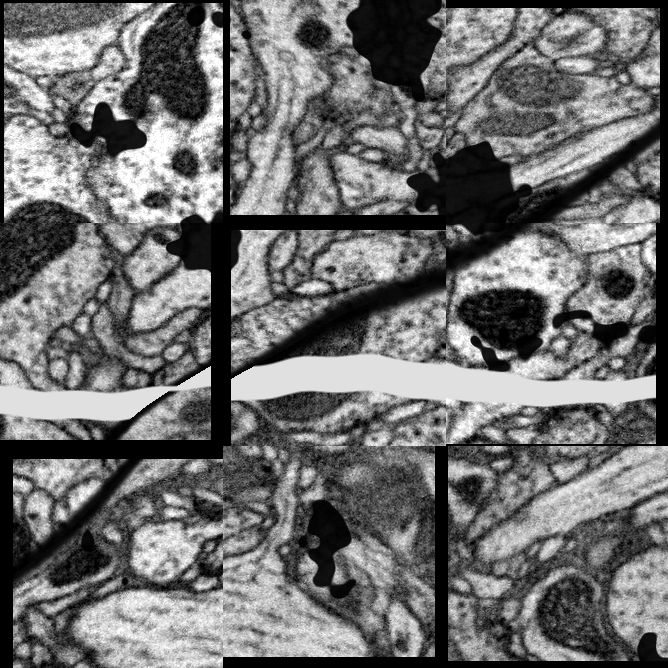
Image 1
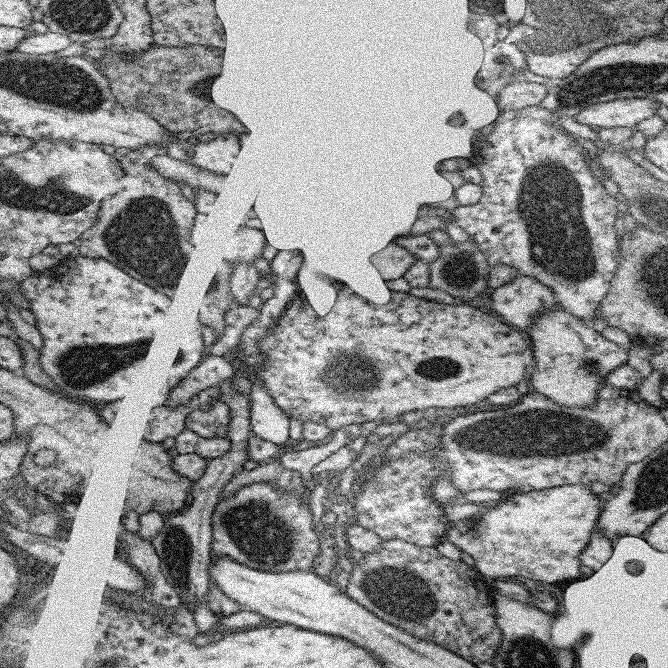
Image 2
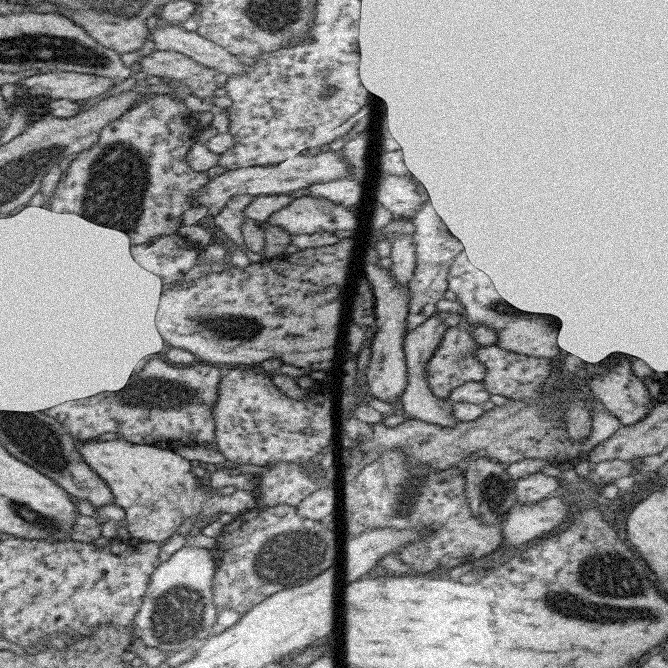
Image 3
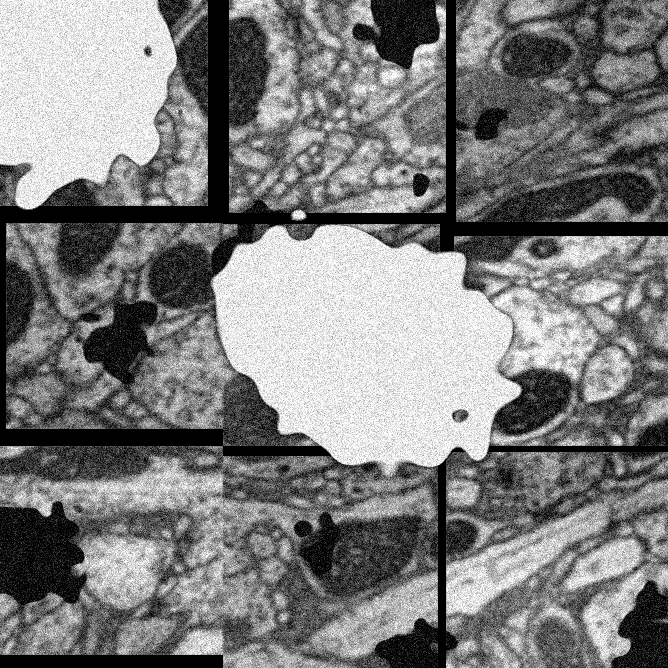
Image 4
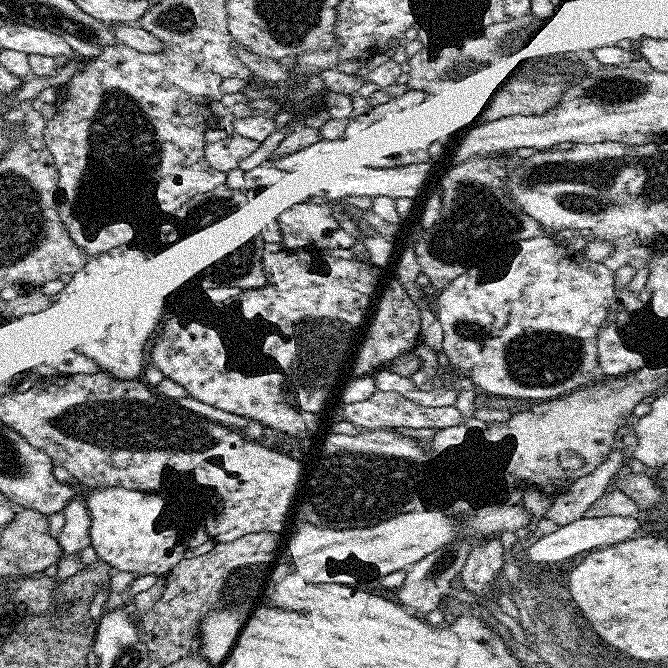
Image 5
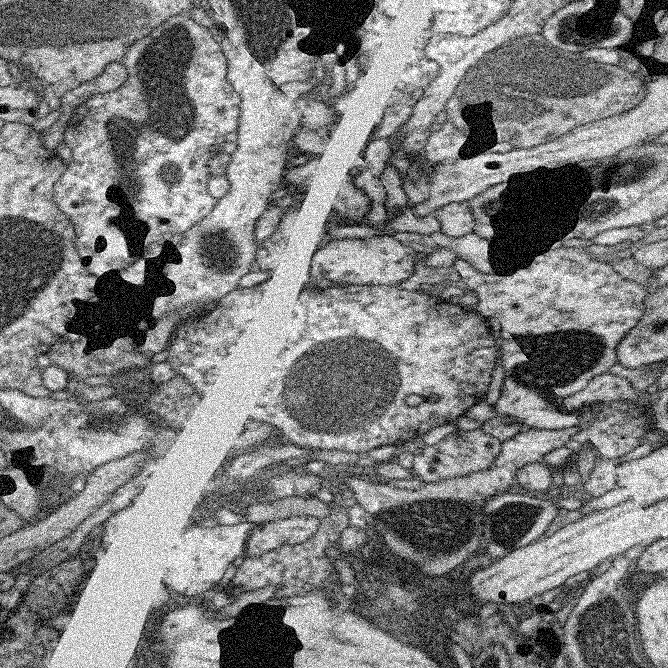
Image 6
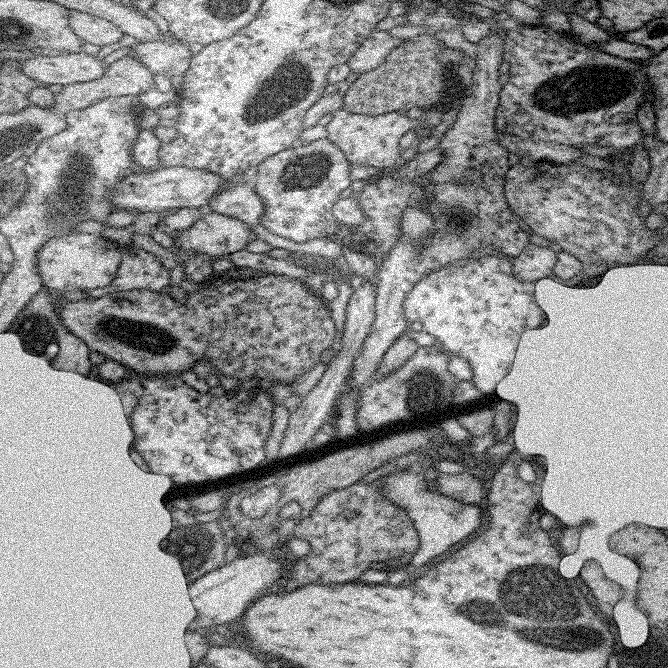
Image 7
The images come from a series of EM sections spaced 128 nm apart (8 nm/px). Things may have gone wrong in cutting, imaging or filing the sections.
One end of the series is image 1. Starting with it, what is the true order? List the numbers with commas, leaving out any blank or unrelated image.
1, 6, 4, 5, 2, 3, 7

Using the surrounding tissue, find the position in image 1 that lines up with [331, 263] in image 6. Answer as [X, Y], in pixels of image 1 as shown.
[335, 264]

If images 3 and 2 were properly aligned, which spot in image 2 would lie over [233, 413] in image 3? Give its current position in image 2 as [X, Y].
[447, 454]

